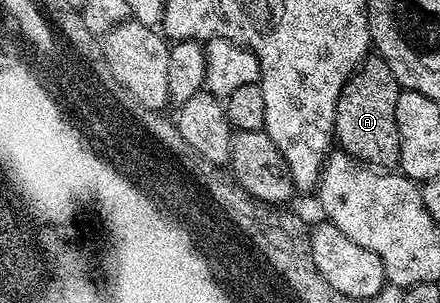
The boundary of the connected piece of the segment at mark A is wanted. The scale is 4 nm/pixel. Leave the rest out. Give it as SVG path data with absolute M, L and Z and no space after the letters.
M369 55L360 62L356 72L348 78L348 82L342 87L340 98L336 104L336 128L335 140L340 141L339 148L348 156L356 158L361 163L367 163L372 167L379 167L388 171L400 164L400 132L396 122L396 104L398 95L402 92L400 84L394 79L394 71L379 55Z

